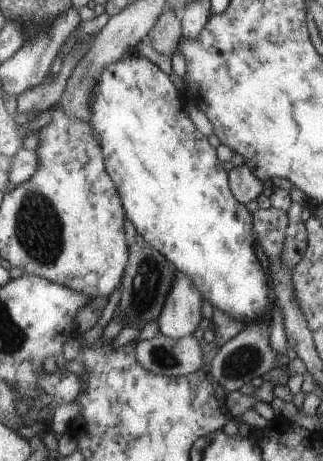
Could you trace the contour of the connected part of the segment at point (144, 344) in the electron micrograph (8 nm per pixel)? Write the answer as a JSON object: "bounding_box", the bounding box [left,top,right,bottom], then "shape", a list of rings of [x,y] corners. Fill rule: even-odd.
{"bounding_box":[134,333,206,377],"shape":[[[158,333],[150,340],[141,340],[134,346],[135,360],[147,372],[167,377],[179,377],[204,369],[206,358],[198,342],[199,334],[179,340]]]}

